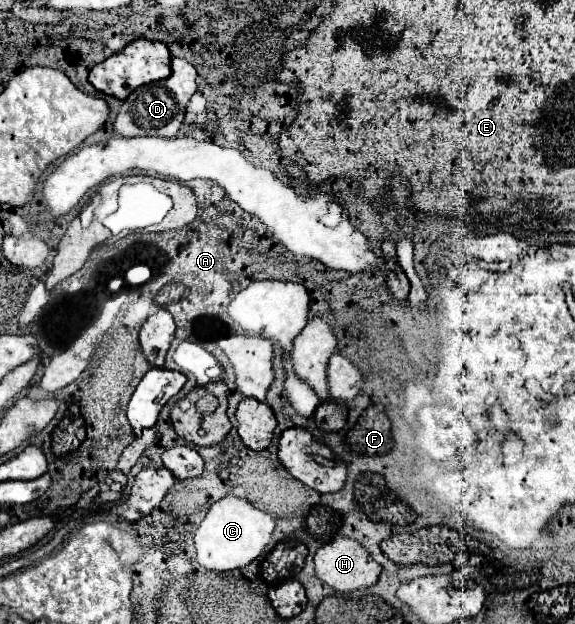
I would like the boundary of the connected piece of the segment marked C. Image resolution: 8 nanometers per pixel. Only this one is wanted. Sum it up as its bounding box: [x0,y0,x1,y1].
[195,496,275,572]

